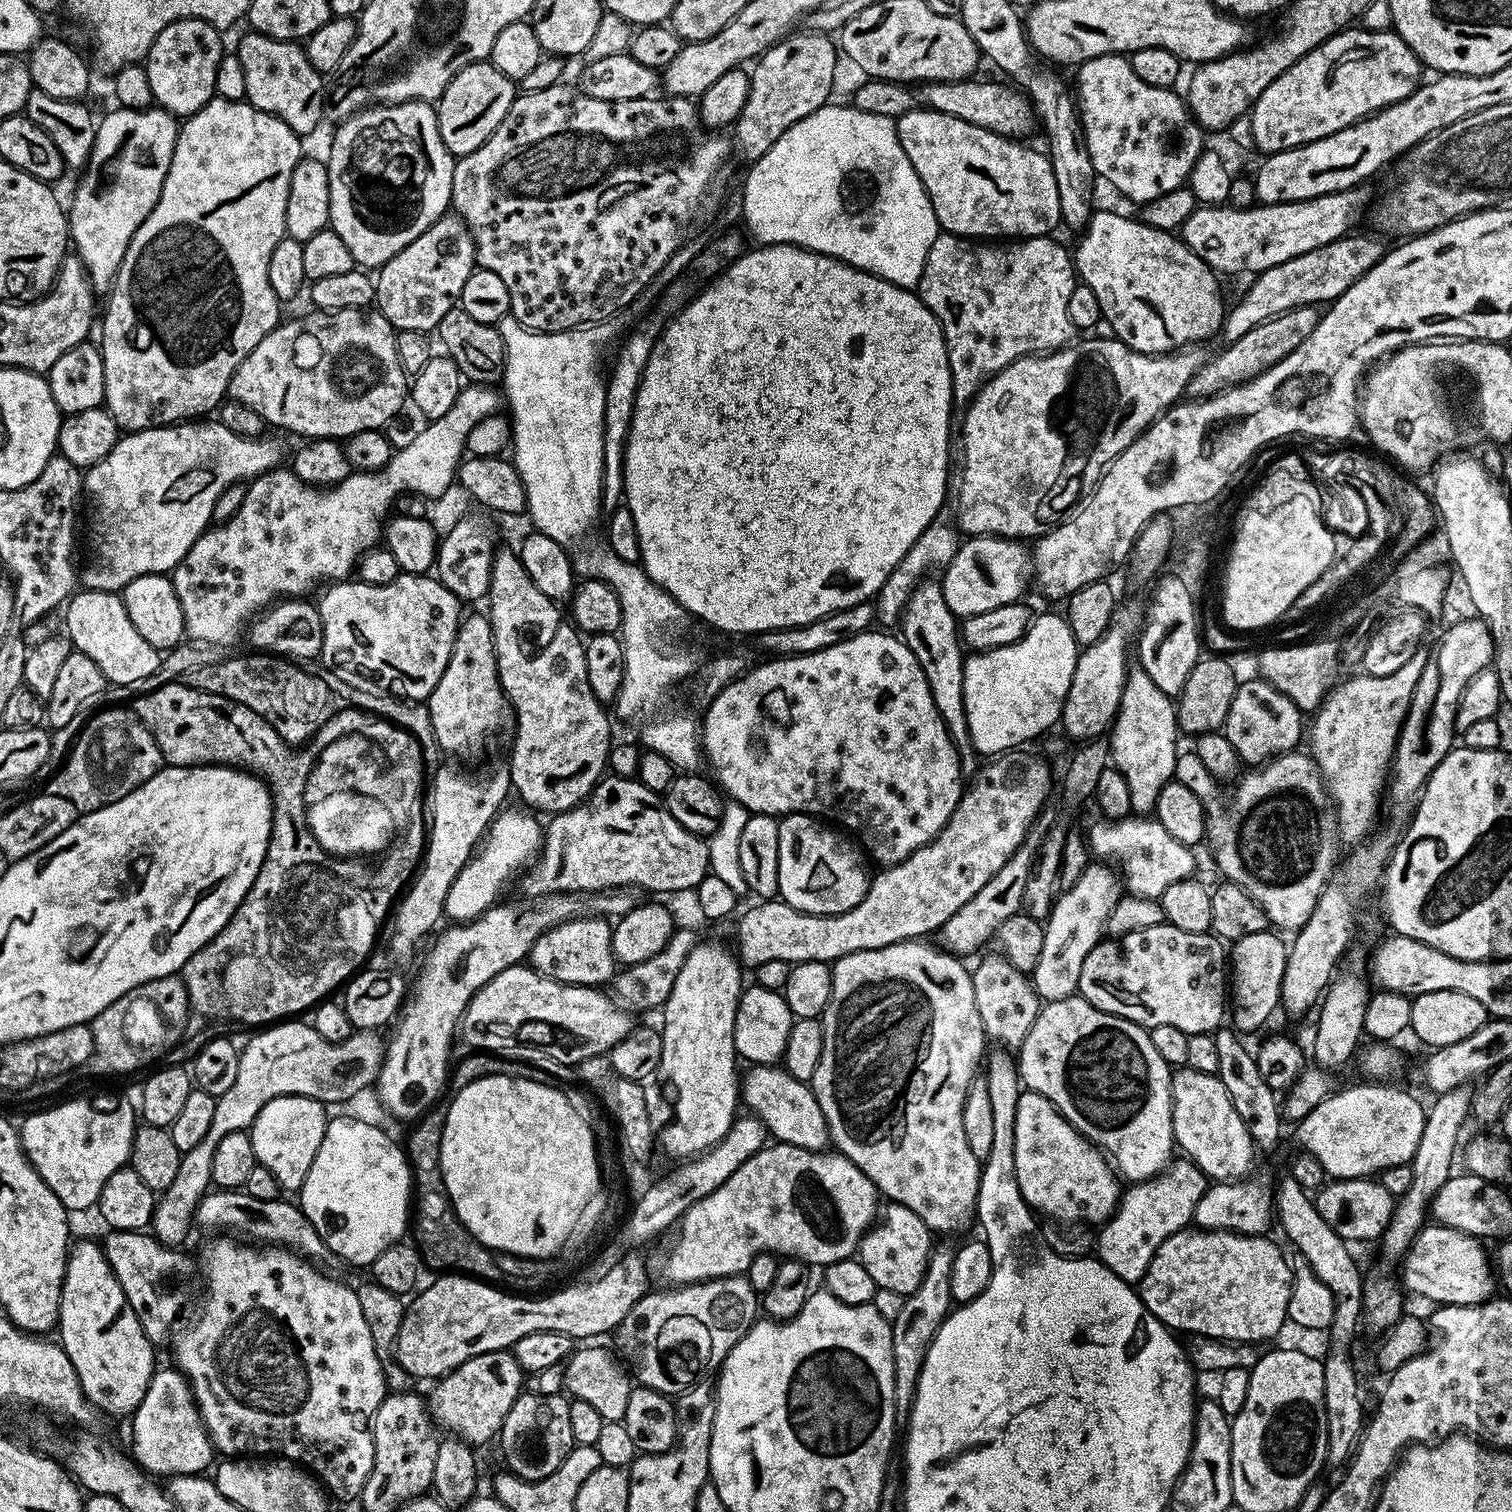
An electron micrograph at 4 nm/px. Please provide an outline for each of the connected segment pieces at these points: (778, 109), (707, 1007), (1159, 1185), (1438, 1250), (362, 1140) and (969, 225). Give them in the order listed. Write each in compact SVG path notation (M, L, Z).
M803 31L788 34L780 43L767 48L764 55L755 61L756 69L751 69L746 106L742 106L742 114L734 125L735 151L737 148L748 162L761 160L766 150L770 150L770 146L774 146L774 142L794 126L794 122L829 103L831 96L828 95L836 80L837 45L831 35Z
M697 943L682 962L682 970L678 970L670 998L662 1009L662 1058L657 1077L674 1096L676 1114L672 1122L662 1132L660 1130L660 1144L677 1160L689 1159L720 1143L737 1115L738 1057L734 1046L734 1018L742 991L742 965L733 949L728 948Z
M1187 1158L1173 1159L1172 1163L1164 1169L1158 1176L1150 1180L1142 1180L1131 1185L1132 1188L1123 1193L1120 1203L1116 1206L1116 1211L1108 1221L1099 1225L1097 1236L1094 1236L1094 1252L1100 1263L1104 1264L1118 1278L1122 1278L1128 1284L1139 1285L1140 1279L1144 1276L1144 1271L1150 1266L1154 1254L1158 1254L1158 1246L1166 1242L1174 1234L1183 1232L1185 1228L1193 1223L1196 1215L1196 1207L1202 1198L1204 1191L1210 1187L1210 1181L1204 1175L1204 1171L1198 1165L1193 1164Z
M1429 1222L1416 1236L1410 1250L1404 1254L1402 1284L1409 1293L1433 1300L1433 1305L1485 1304L1493 1299L1498 1280L1490 1252L1484 1249L1485 1241L1479 1236L1454 1230L1445 1224Z
M336 1116L325 1123L322 1146L318 1146L318 1154L314 1154L314 1162L310 1162L310 1170L298 1193L298 1207L333 1257L336 1255L348 1264L370 1266L382 1250L405 1239L404 1231L410 1228L410 1205L413 1200L412 1166L401 1145L399 1148L378 1125L368 1120Z
M917 110L908 112L896 121L896 133L902 142L902 150L906 150L906 158L914 166L914 170L919 174L922 186L934 206L934 214L938 218L941 229L952 232L955 236L966 236L969 238L1027 238L1029 236L1046 236L1055 233L1055 228L1061 223L1059 212L1059 198L1057 183L1054 180L1054 170L1052 169L1049 157L1043 151L1035 152L1032 148L1027 148L1027 143L1017 142L1007 136L999 136L990 130L982 130L970 122L962 122L962 118L947 116L941 112L931 110Z

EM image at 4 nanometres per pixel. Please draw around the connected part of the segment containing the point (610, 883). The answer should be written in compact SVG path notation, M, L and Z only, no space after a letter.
M605 775L584 803L549 820L552 821L546 824L540 855L523 877L524 892L528 896L547 898L636 888L645 888L648 892L684 892L687 888L688 891L696 889L702 878L709 875L708 840L685 830L670 814L667 803L639 779Z

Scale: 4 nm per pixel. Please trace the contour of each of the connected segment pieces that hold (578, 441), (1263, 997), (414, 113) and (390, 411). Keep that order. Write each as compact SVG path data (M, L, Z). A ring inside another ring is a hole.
M509 314L499 322L499 330L504 339L506 358L504 359L504 374L502 377L502 396L506 408L512 411L510 415L510 459L515 464L520 480L524 484L526 494L526 516L532 519L531 527L537 532L546 534L546 538L554 538L554 542L572 546L575 540L580 540L596 524L596 519L602 513L601 492L603 490L604 451L602 450L602 430L604 429L604 411L606 410L605 377L600 376L596 363L600 360L600 336L592 326L566 329L564 332L536 332L524 328Z
M1275 931L1248 934L1233 941L1230 950L1230 978L1232 998L1238 1008L1234 1012L1233 1027L1242 1034L1262 1027L1280 1005L1282 978L1285 977L1289 947Z
M407 100L401 104L377 104L339 121L326 163L330 178L330 231L346 242L353 261L361 269L378 270L434 221L449 211L452 203L452 175L456 160L446 150L438 130L436 109L426 100Z
M351 308L350 310L338 312L312 310L309 313L308 317L300 316L297 320L285 319L277 324L274 330L270 330L270 334L266 334L266 338L262 338L262 342L258 342L258 346L254 346L254 350L250 350L248 357L241 362L238 370L234 370L234 374L230 378L228 396L240 402L242 406L250 406L250 410L262 414L265 425L272 427L273 424L274 427L285 428L288 432L297 432L298 435L304 436L300 438L337 438L346 440L356 433L360 433L360 431L383 429L389 420L401 411L410 390L407 372L398 359L395 328L379 311L370 308Z

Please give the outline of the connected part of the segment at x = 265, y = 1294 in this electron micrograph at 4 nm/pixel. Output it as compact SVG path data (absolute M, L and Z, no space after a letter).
M228 1234L212 1238L201 1250L200 1256L198 1255L198 1272L202 1277L202 1284L208 1287L209 1292L208 1301L204 1304L204 1313L176 1341L171 1341L172 1356L176 1359L175 1367L185 1376L192 1388L192 1399L200 1409L204 1428L212 1439L213 1449L221 1457L248 1458L255 1454L264 1458L271 1454L276 1458L291 1460L315 1474L331 1495L333 1492L340 1500L355 1501L374 1462L372 1419L386 1395L384 1368L380 1365L379 1354L376 1353L378 1342L371 1337L370 1326L362 1312L355 1287L352 1284L343 1284L332 1276L323 1276L316 1268L319 1267L313 1261L286 1248L253 1246Z

